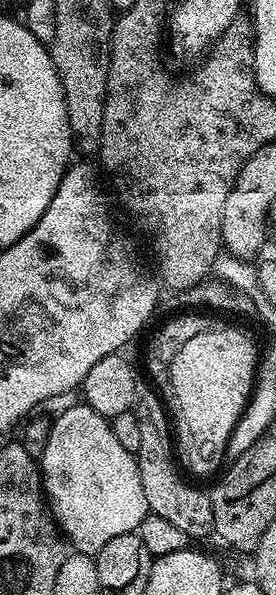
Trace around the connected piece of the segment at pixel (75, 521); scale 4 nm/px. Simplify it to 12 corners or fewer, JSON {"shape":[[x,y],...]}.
{"shape":[[90,406],[53,418],[47,505],[97,555],[150,513],[137,459]]}

